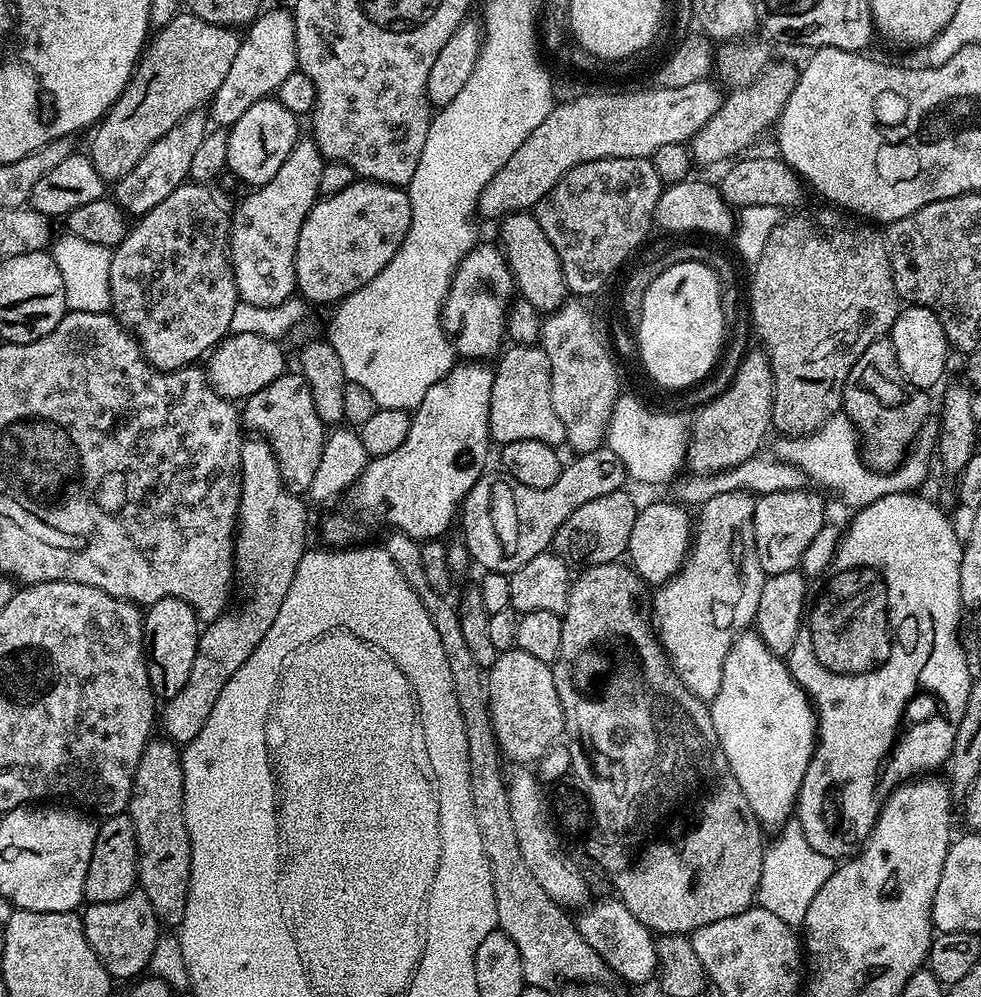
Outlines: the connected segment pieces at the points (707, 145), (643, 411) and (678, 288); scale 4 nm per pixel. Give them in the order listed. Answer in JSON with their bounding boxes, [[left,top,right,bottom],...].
[[690,64,798,165],[605,392,689,484],[642,261,725,388]]

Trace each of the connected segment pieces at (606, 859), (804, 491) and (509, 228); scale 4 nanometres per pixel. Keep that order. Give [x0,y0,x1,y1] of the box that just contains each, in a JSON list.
[[551,563,766,936],[752,487,826,577],[499,211,569,313]]

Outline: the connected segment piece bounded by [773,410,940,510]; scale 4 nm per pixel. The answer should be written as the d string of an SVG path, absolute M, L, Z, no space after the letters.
M842 410L831 416L818 430L806 436L779 437L773 455L802 469L807 479L836 492L851 510L859 510L886 494L916 492L930 470L930 454L940 439L940 420L930 414L919 427L903 463L892 472L875 472L863 462L858 447L858 433Z

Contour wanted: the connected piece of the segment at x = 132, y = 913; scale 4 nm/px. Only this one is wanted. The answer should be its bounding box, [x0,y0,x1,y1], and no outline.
[82,890,162,981]

